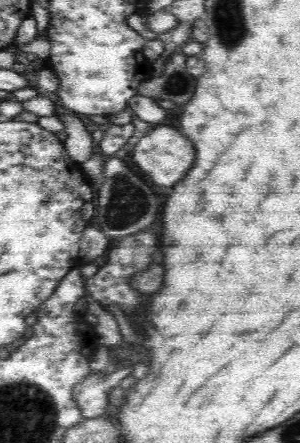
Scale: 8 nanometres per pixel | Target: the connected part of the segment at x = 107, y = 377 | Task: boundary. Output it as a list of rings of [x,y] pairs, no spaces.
[[[123,367],[109,374],[90,373],[83,382],[79,382],[74,388],[76,405],[81,408],[84,419],[102,417],[108,405],[110,393],[133,374],[133,368]]]

